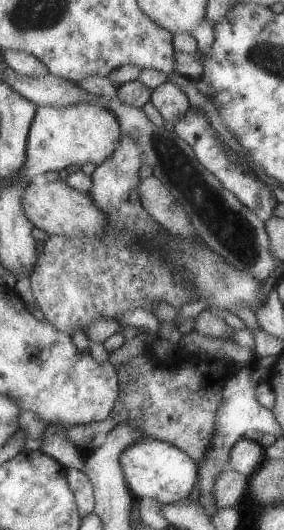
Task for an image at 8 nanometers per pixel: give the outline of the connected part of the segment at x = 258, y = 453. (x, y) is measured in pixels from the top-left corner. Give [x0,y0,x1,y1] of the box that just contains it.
[229,435,265,478]

